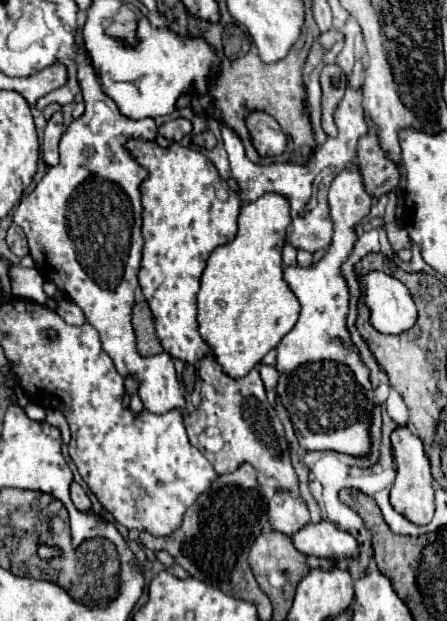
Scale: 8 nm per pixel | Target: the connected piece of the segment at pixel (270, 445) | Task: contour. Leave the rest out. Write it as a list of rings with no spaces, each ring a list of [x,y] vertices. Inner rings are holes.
[[[207,355],[199,365],[199,377],[203,381],[201,405],[195,413],[189,413],[185,417],[185,429],[187,429],[191,445],[195,445],[211,461],[211,465],[215,467],[219,475],[235,471],[243,461],[247,461],[257,469],[257,479],[261,485],[267,485],[273,489],[299,491],[297,475],[289,459],[289,445],[283,435],[283,425],[265,397],[265,387],[263,387],[259,371],[251,369],[245,377],[231,379],[215,361],[215,357]],[[209,425],[219,427],[223,433],[225,447],[219,453],[205,451],[197,441],[199,433]]]

